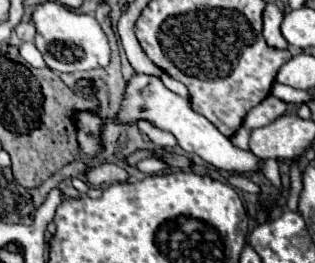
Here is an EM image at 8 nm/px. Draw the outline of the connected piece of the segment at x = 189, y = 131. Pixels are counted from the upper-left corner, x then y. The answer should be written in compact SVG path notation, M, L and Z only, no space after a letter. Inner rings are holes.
M132 74L132 78L126 82L124 88L124 98L120 100L120 110L114 118L118 124L136 124L140 120L150 122L152 126L170 132L172 136L176 136L178 146L186 152L194 152L200 158L204 158L206 162L210 162L212 166L220 168L220 170L228 170L228 172L236 172L236 174L246 174L246 172L256 172L260 170L260 160L246 150L240 150L236 146L232 146L232 142L218 132L218 128L208 122L202 114L194 112L190 102L186 102L184 98L180 98L178 94L174 94L172 90L168 90L160 78L152 76L152 74ZM138 82L148 82L144 88L138 88Z

